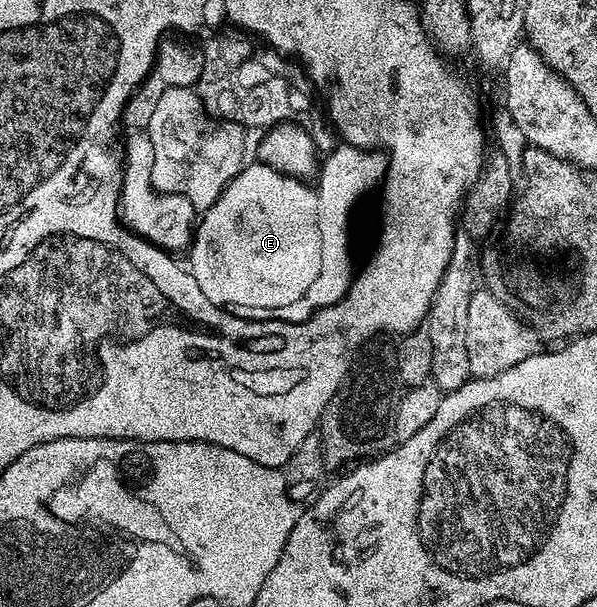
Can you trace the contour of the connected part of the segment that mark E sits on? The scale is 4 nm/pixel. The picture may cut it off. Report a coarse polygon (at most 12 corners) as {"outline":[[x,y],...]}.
{"outline":[[271,166],[201,214],[197,288],[283,310],[321,262],[319,200]]}

